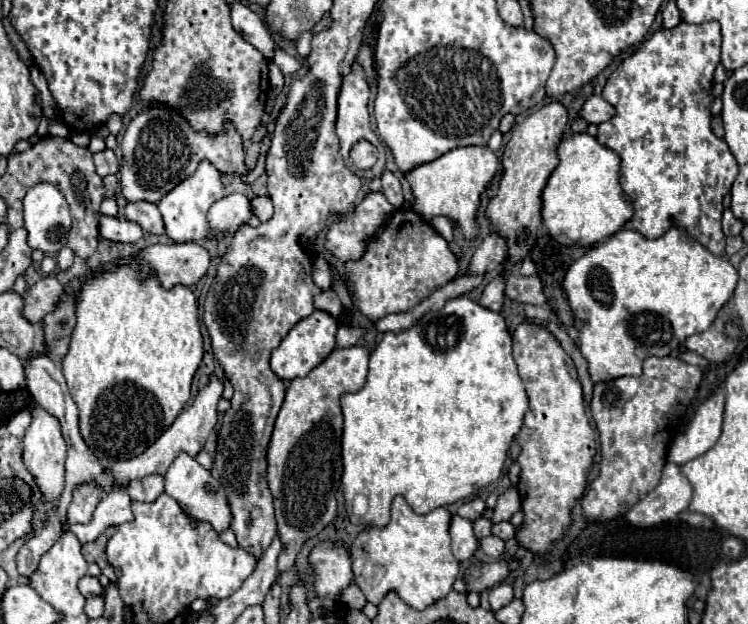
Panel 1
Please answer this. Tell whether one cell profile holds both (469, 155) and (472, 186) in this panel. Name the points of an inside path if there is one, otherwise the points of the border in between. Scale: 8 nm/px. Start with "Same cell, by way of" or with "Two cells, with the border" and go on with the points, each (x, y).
Same cell, by way of (469, 185)

